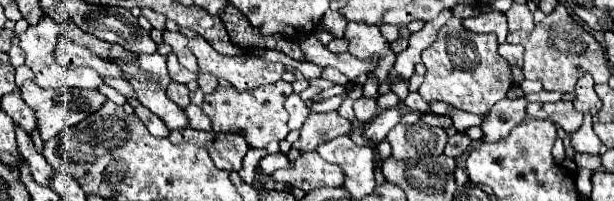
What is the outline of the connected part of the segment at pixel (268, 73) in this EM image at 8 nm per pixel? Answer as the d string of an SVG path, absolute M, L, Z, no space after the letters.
M201 36L191 38L189 48L197 56L201 72L229 80L239 92L273 84L281 80L285 72L285 66L281 62L267 62L247 56L223 56L215 52L213 46L209 46L209 42L205 42Z

